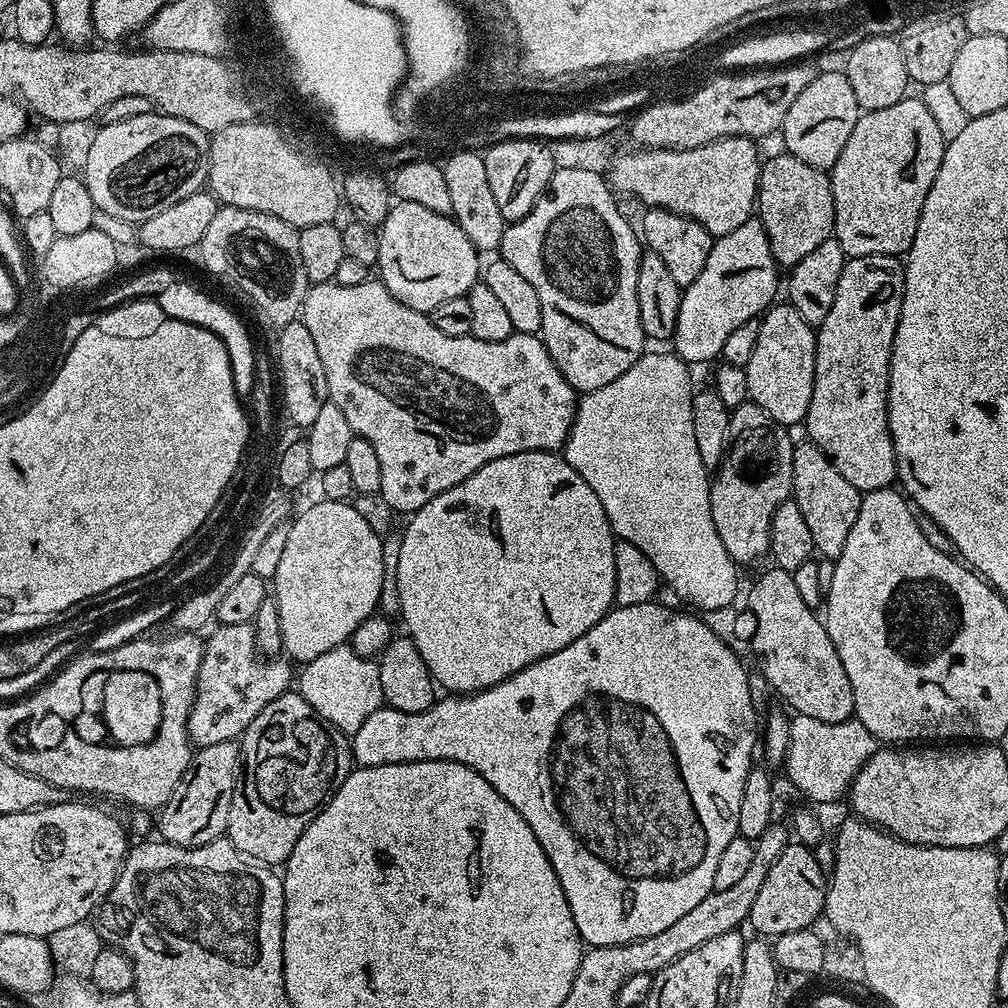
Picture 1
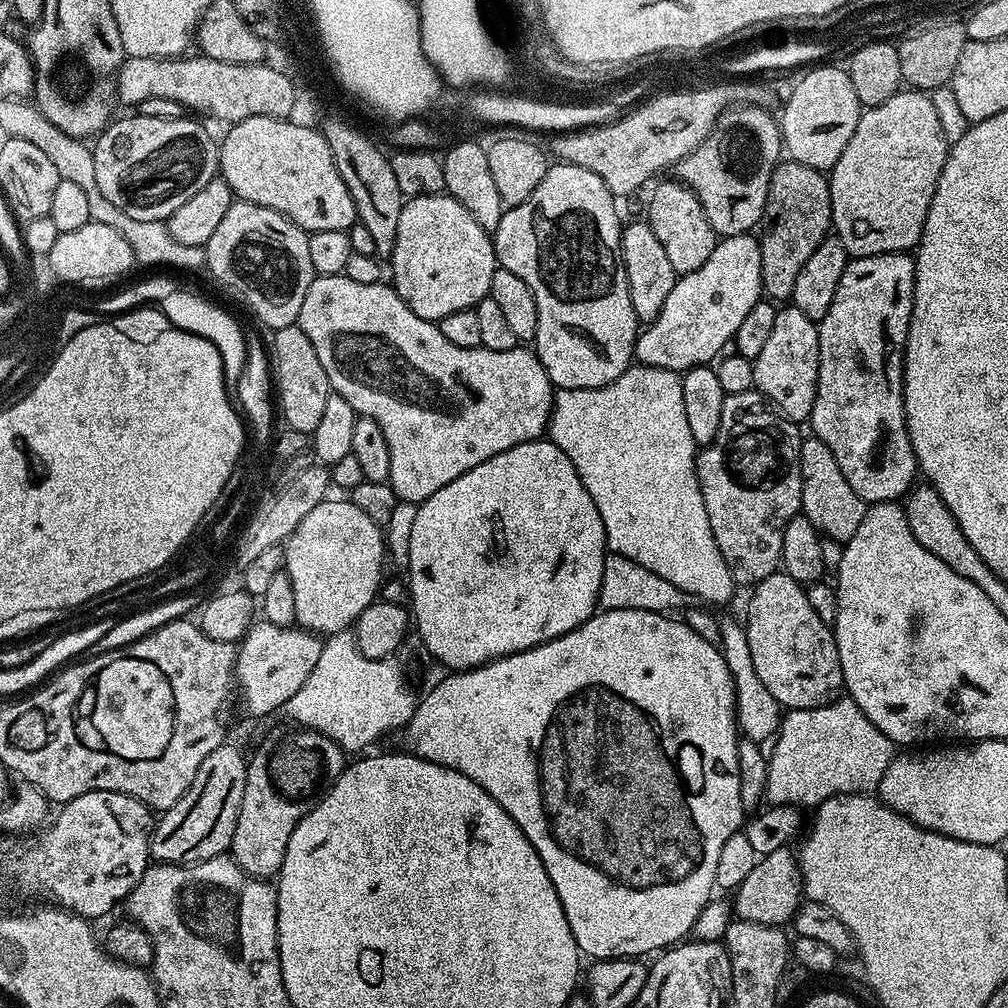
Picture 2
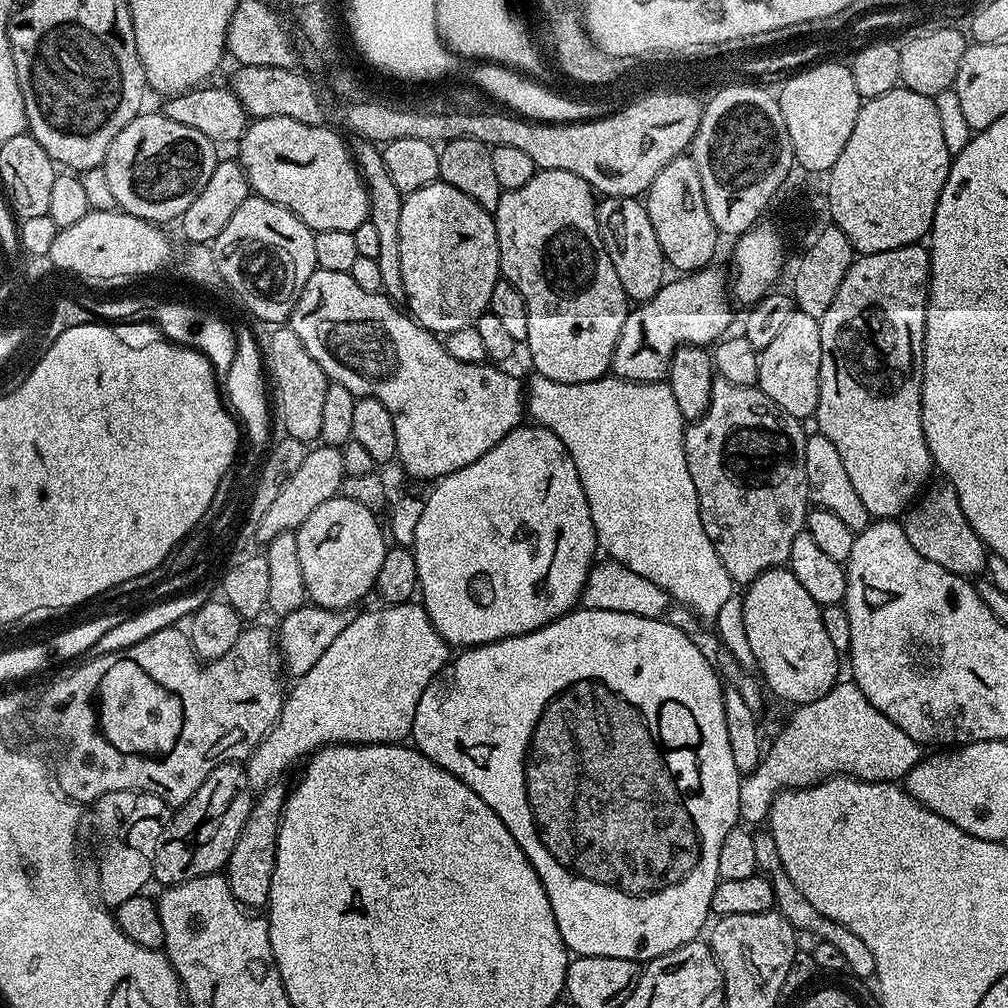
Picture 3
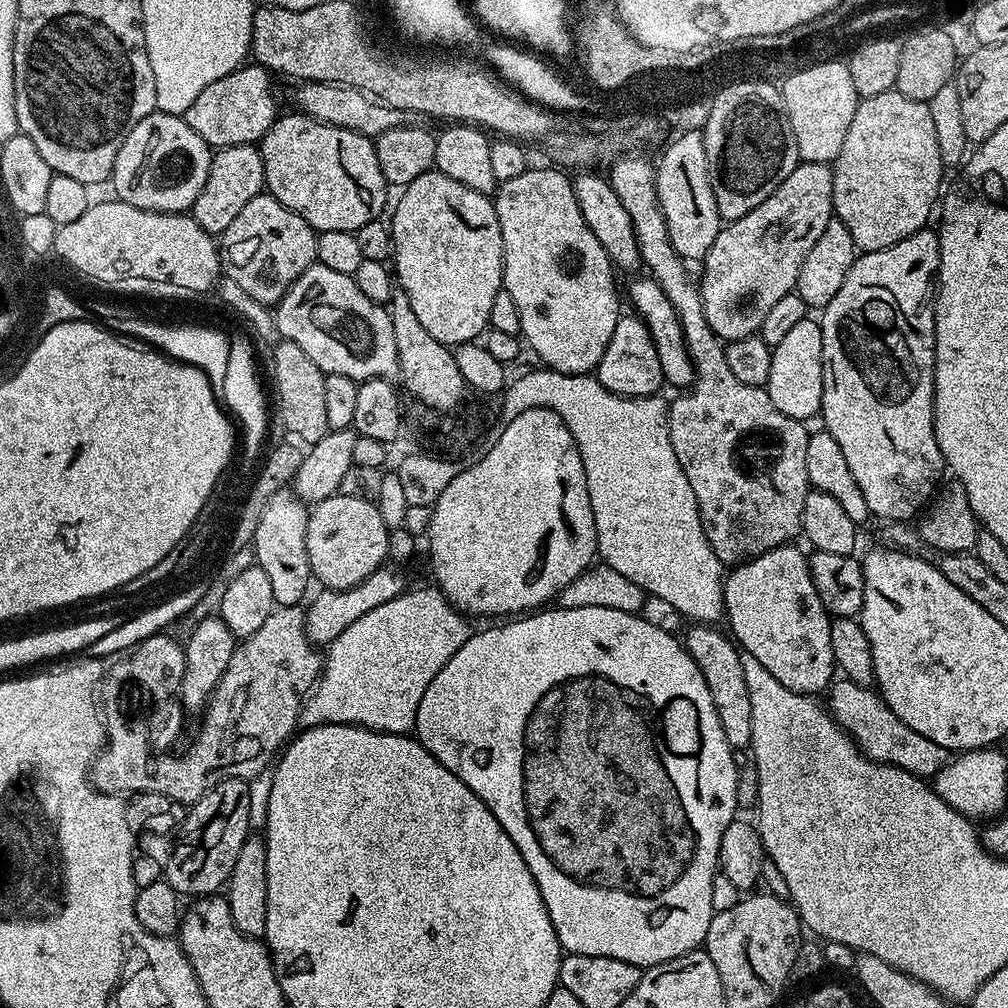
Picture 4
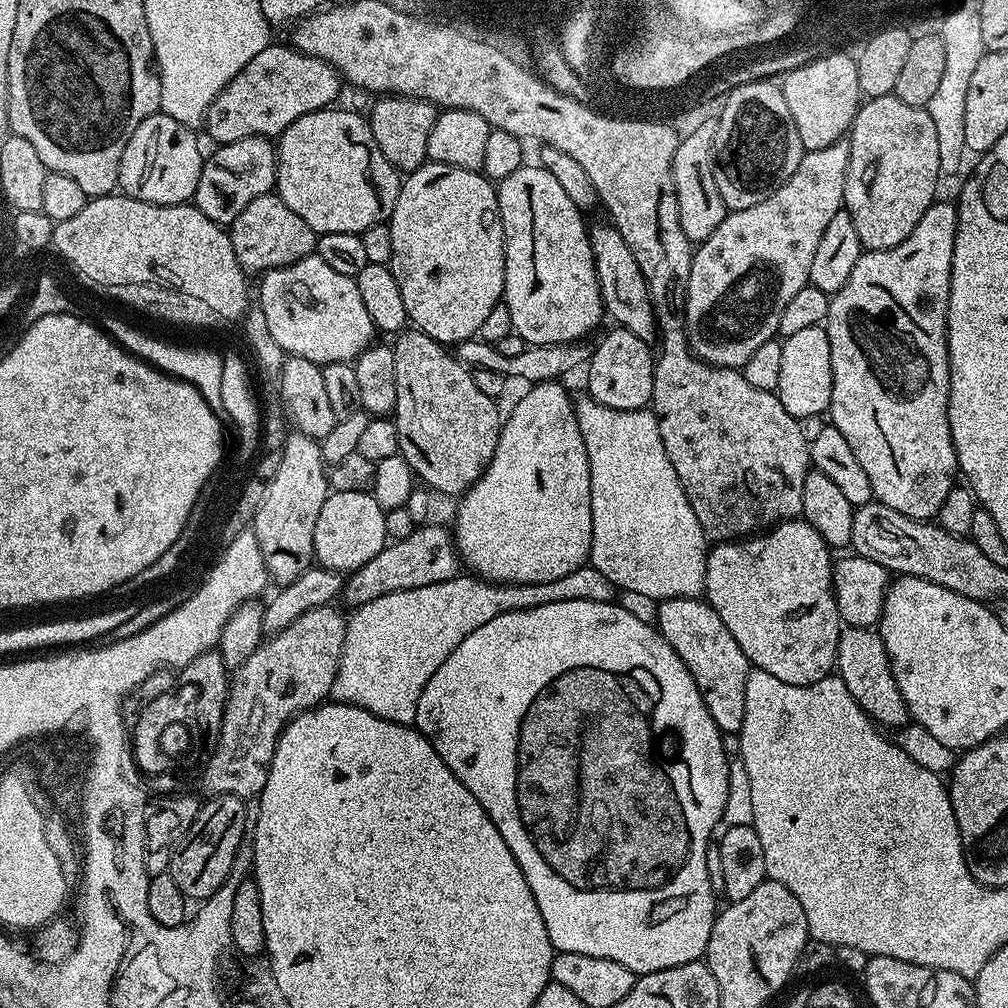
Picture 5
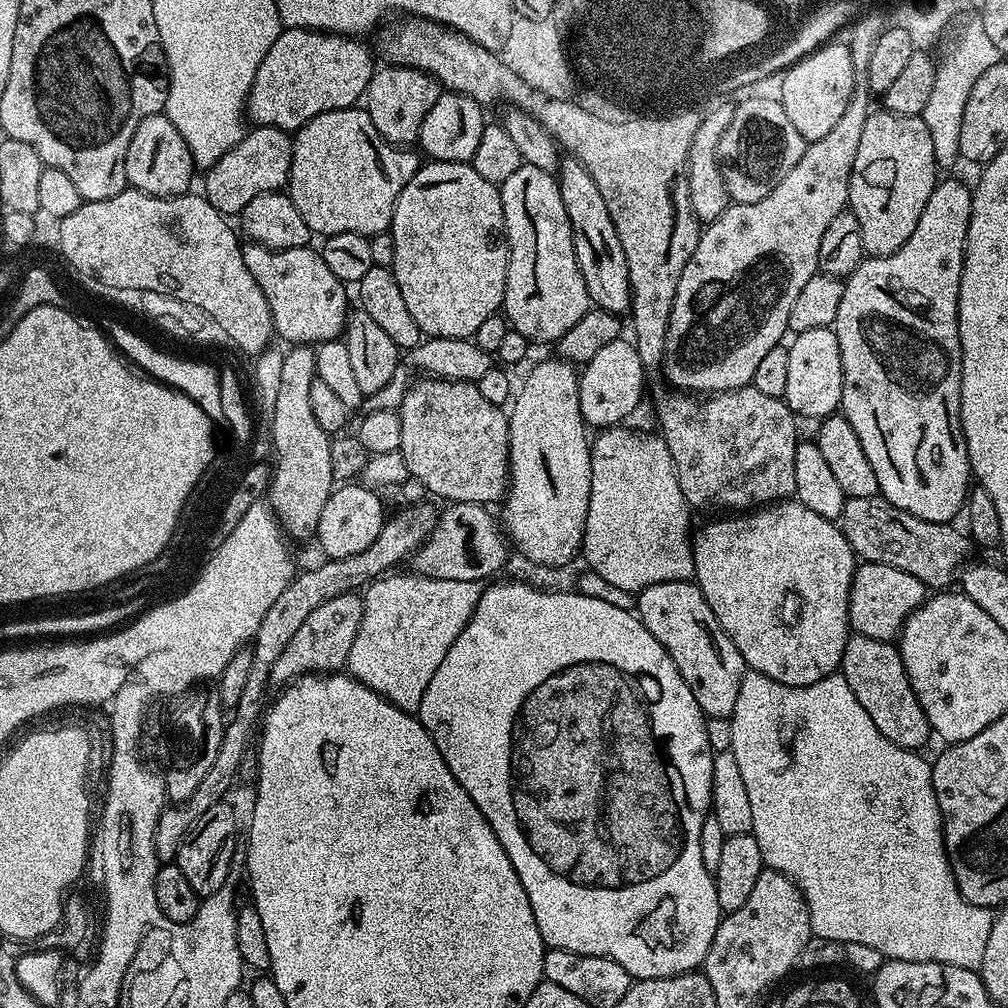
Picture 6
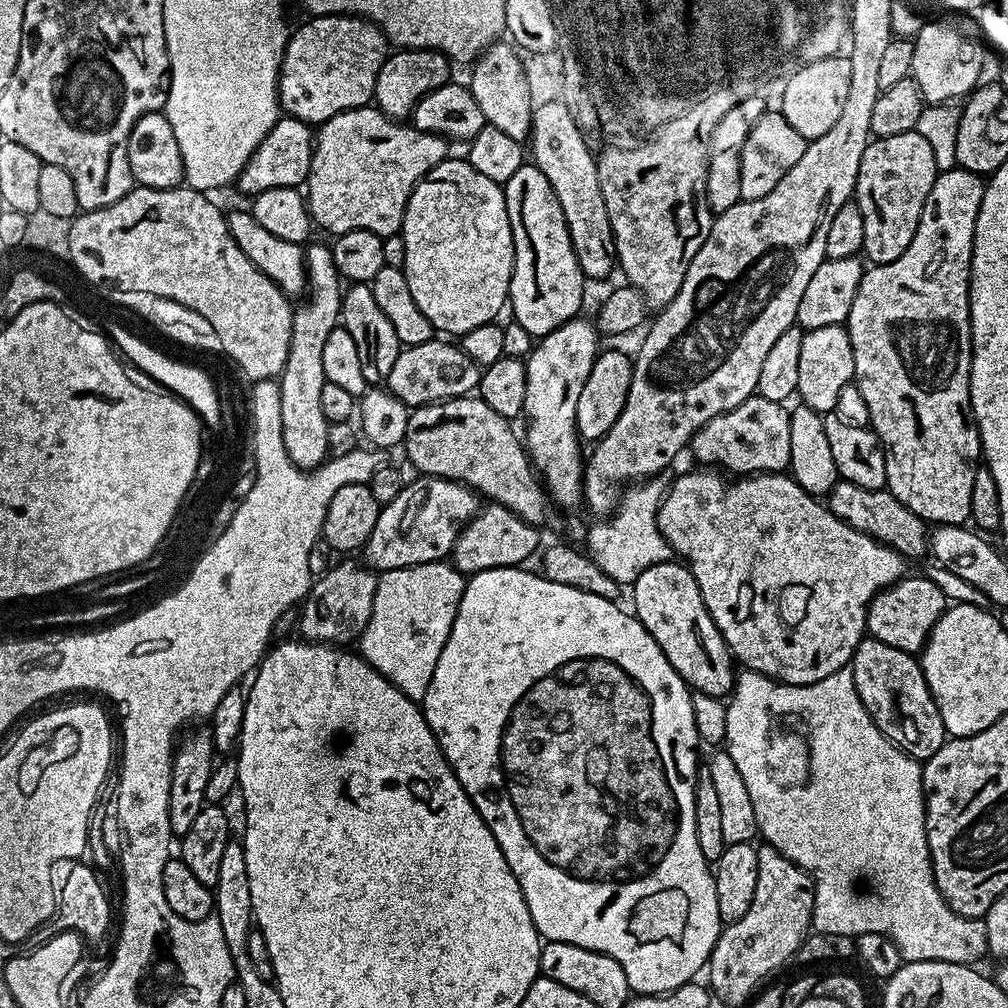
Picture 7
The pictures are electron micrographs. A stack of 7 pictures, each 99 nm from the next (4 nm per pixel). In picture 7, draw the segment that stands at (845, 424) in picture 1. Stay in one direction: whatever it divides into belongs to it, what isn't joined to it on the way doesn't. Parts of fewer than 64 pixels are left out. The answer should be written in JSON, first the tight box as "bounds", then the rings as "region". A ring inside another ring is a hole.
{"bounds":[846,166,985,526],"region":[[[959,166],[939,173],[930,190],[926,194],[926,206],[922,206],[922,214],[918,222],[918,230],[914,234],[914,242],[906,246],[906,254],[890,264],[877,264],[869,267],[858,286],[858,294],[854,294],[854,306],[846,321],[850,346],[854,350],[854,388],[860,391],[860,400],[868,411],[867,423],[876,437],[886,458],[886,488],[902,506],[906,506],[918,518],[932,526],[946,524],[967,525],[970,520],[970,494],[974,491],[974,474],[982,460],[980,435],[976,429],[976,421],[972,418],[970,402],[970,366],[972,365],[972,327],[970,326],[970,278],[972,277],[972,247],[974,246],[974,226],[978,222],[978,210],[982,206],[985,177],[979,172],[971,172]]]}

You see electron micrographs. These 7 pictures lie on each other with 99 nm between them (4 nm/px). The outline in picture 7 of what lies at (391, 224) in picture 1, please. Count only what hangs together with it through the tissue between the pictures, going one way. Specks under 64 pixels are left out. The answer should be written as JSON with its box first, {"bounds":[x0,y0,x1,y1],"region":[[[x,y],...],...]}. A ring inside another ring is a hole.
{"bounds":[398,158,514,338],"region":[[[449,158],[444,160],[438,166],[434,166],[434,170],[430,170],[430,174],[426,174],[419,180],[406,202],[404,221],[398,234],[406,244],[403,269],[406,286],[410,290],[410,298],[414,298],[414,306],[418,306],[418,310],[426,318],[426,322],[430,322],[430,326],[437,333],[446,334],[442,332],[449,332],[450,335],[456,336],[456,338],[463,338],[470,330],[478,330],[478,326],[486,326],[493,323],[497,319],[496,315],[503,308],[505,311],[508,304],[510,278],[514,270],[514,238],[510,230],[510,218],[506,214],[504,189],[498,182],[486,178],[486,174],[478,174],[478,170],[474,170],[474,166],[470,166],[467,159],[460,158],[460,160],[455,160],[455,158]]]}

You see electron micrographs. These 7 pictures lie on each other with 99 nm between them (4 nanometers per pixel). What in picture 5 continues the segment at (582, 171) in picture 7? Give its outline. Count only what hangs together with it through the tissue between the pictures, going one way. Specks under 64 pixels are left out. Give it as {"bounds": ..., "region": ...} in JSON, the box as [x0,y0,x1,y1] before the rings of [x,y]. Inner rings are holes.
{"bounds":[588,222,658,345],"region":[[[608,222],[596,225],[593,223],[588,237],[605,313],[610,320],[612,316],[613,325],[630,330],[634,338],[642,338],[642,342],[651,345],[658,336],[654,305],[650,298],[650,290],[646,286],[646,278],[642,278],[642,270],[638,270],[634,254],[630,254],[630,246],[626,246],[622,234],[618,234],[616,227]]]}

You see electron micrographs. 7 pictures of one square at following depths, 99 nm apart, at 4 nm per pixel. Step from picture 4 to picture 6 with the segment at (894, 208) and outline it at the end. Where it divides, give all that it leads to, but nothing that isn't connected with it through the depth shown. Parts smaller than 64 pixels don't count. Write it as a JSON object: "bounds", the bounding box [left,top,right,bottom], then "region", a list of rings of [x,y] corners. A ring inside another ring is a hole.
{"bounds":[848,110,938,256],"region":[[[887,110],[873,111],[866,118],[866,127],[862,130],[862,139],[858,142],[858,154],[854,154],[854,166],[850,174],[848,187],[848,208],[858,218],[862,226],[862,246],[868,256],[889,256],[897,252],[914,234],[926,202],[938,183],[938,165],[934,158],[934,141],[930,139],[930,130],[926,130],[923,116],[899,116]]]}

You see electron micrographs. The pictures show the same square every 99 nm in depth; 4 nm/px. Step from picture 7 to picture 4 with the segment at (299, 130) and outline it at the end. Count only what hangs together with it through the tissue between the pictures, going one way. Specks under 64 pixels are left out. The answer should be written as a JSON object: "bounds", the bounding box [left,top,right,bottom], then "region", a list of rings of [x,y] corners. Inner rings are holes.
{"bounds":[190,144,264,238],"region":[[[256,144],[218,148],[212,154],[206,186],[202,186],[198,198],[193,202],[190,215],[194,222],[198,222],[198,226],[202,226],[202,230],[216,238],[224,233],[230,222],[234,222],[234,218],[238,218],[242,206],[246,206],[250,198],[259,196],[264,191],[264,167]]]}

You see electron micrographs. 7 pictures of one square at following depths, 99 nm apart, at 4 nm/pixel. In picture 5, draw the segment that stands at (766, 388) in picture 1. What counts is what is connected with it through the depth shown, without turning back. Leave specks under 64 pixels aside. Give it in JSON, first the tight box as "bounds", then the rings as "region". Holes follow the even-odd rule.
{"bounds":[775,326,832,422],"region":[[[810,326],[798,334],[790,334],[782,340],[782,366],[778,366],[778,386],[775,393],[779,396],[782,406],[786,406],[786,414],[807,422],[811,416],[824,416],[828,411],[830,390],[832,389],[832,371],[830,370],[830,338],[827,327]]]}

